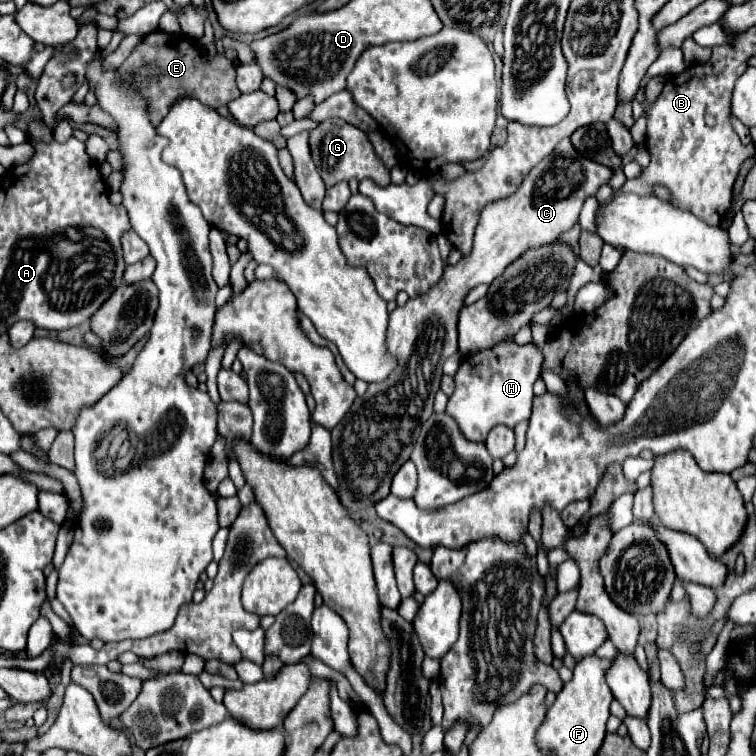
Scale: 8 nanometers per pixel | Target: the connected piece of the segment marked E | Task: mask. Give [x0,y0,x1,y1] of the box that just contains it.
[121,30,241,126]

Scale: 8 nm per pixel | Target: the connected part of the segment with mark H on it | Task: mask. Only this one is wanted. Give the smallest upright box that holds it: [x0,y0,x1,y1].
[447,340,543,442]

